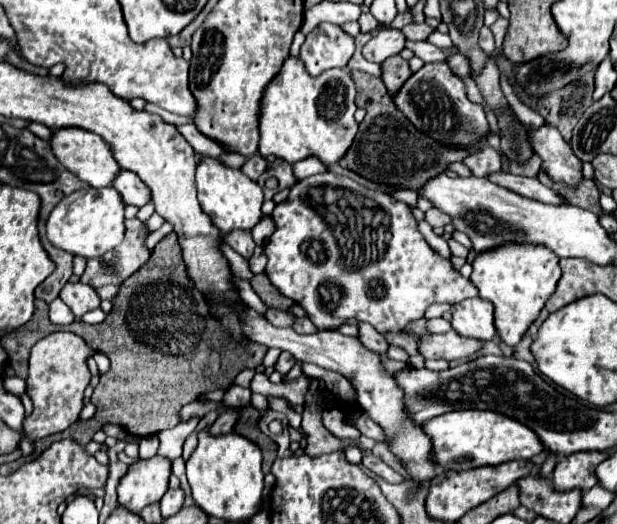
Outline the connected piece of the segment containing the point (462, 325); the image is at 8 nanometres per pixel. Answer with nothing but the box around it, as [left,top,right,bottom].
[451,298,495,340]

